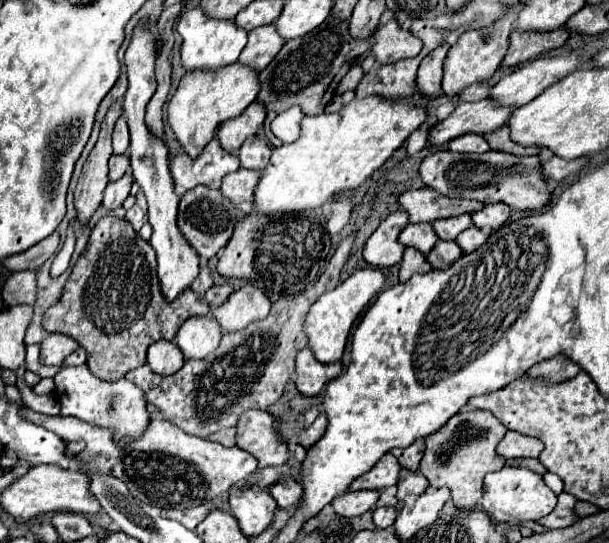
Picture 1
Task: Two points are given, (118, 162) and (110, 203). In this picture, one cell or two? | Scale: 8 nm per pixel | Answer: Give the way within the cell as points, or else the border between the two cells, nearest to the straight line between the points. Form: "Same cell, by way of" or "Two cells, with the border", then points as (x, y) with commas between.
Two cells, with the border (110, 182), (121, 179), (121, 177), (123, 177), (123, 175), (125, 175), (125, 173), (127, 173), (128, 170), (130, 170)

